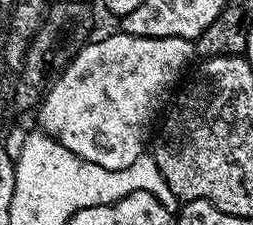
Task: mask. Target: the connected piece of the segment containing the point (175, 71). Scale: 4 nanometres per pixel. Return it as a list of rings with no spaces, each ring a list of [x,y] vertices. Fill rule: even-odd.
[[[123,33],[115,34],[108,35],[97,43],[95,41],[85,43],[72,56],[68,66],[59,72],[55,82],[43,92],[42,106],[39,108],[39,111],[41,110],[39,130],[60,144],[66,145],[66,149],[70,149],[72,155],[82,157],[87,163],[102,165],[104,171],[126,169],[146,151],[154,131],[154,124],[157,122],[156,110],[160,107],[160,98],[167,93],[168,87],[177,86],[176,78],[184,70],[185,72],[189,70],[188,62],[196,55],[196,45],[191,39],[182,37],[147,39]]]

